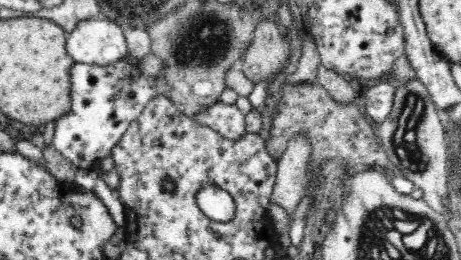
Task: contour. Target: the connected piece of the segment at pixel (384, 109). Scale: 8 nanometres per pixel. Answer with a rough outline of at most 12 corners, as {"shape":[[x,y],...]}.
{"shape":[[391,81],[363,91],[365,115],[383,123],[393,109]]}

